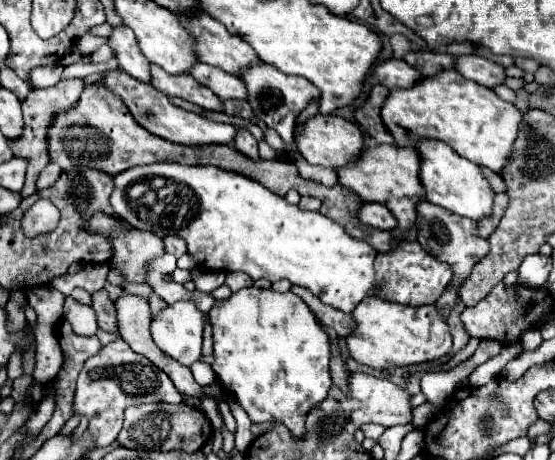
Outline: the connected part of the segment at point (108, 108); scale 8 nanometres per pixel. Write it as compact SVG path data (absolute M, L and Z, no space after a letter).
M101 83L85 87L79 103L73 109L69 109L67 113L57 115L55 123L49 127L49 157L53 163L59 163L59 167L63 167L63 169L73 167L73 165L91 165L91 167L99 167L99 169L107 171L109 175L119 175L131 167L147 165L147 163L183 163L183 165L203 165L203 167L213 165L213 167L219 167L225 171L245 175L249 179L257 179L257 183L261 183L263 187L267 187L269 191L273 191L279 197L285 197L285 193L289 189L295 189L301 197L303 195L317 197L321 201L319 213L337 221L339 225L343 225L351 237L367 241L379 253L389 253L397 247L391 233L365 227L359 221L357 211L361 207L361 199L353 191L343 189L343 185L337 183L333 187L325 187L321 183L301 179L293 161L267 161L267 159L253 161L253 159L241 155L239 151L235 151L231 145L183 147L183 145L175 145L171 141L159 139L159 137L151 135L149 131L145 131L139 123L135 123L135 119L127 111L127 107L121 105L119 95L107 91L107 87L103 87Z

